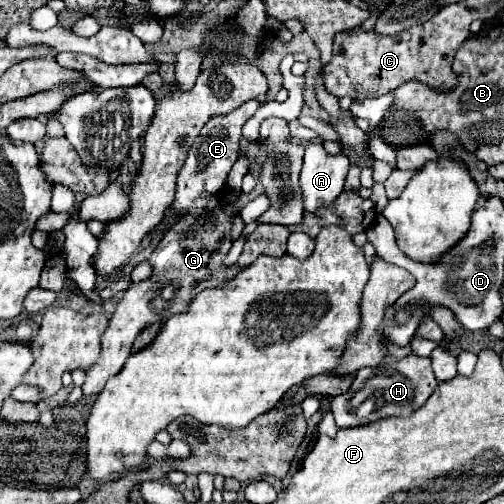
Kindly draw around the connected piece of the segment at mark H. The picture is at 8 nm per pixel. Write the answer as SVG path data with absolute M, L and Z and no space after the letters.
M409 354L407 358L393 362L393 366L361 368L361 372L355 374L351 388L345 394L333 398L331 412L339 428L355 428L387 416L411 416L417 406L421 408L427 402L435 388L437 380L431 370L431 360Z

